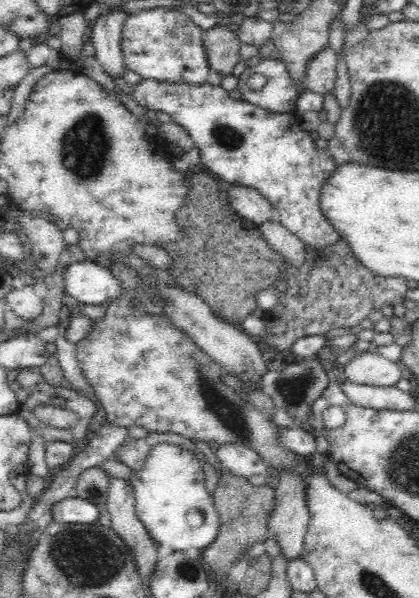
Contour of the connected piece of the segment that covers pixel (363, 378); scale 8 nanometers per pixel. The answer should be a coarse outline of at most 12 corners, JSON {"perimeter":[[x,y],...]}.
{"perimeter":[[364,351],[344,365],[346,379],[362,385],[394,386],[397,362]]}

